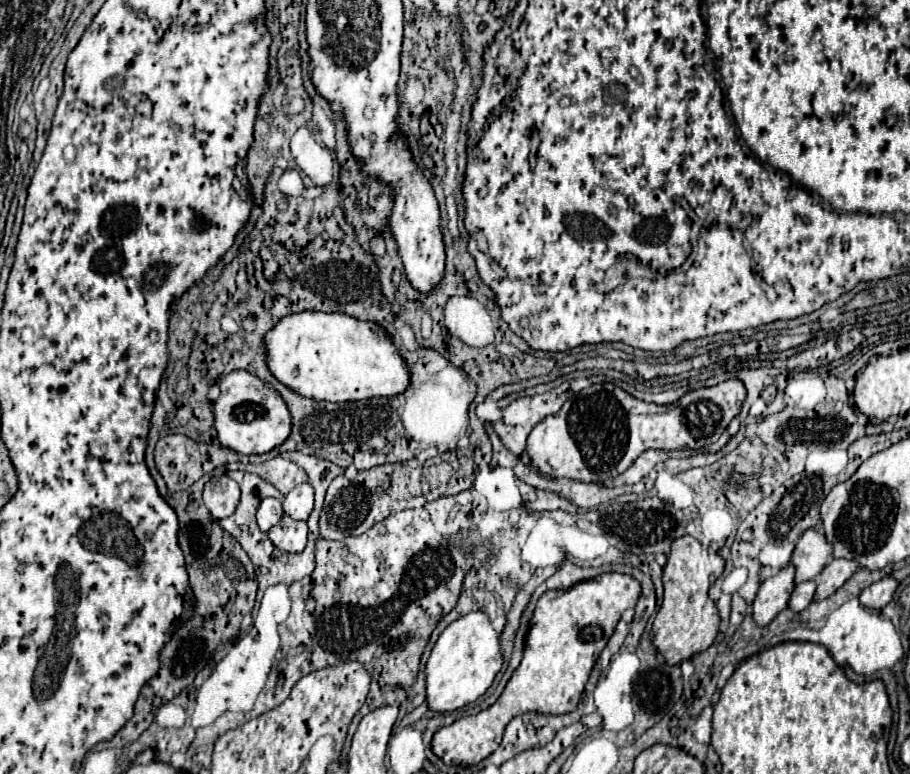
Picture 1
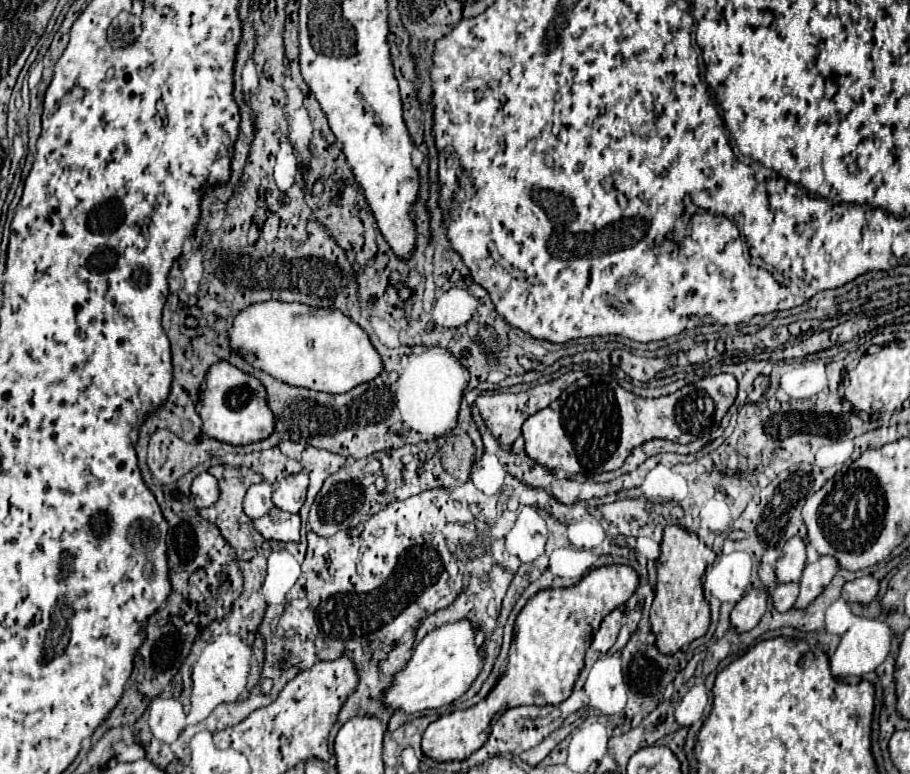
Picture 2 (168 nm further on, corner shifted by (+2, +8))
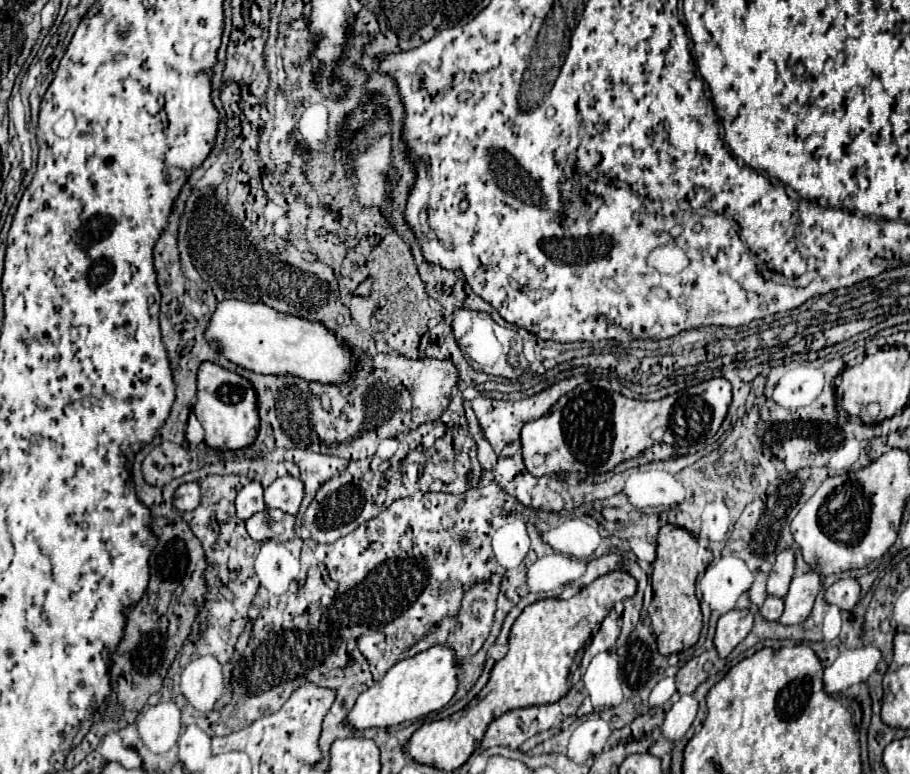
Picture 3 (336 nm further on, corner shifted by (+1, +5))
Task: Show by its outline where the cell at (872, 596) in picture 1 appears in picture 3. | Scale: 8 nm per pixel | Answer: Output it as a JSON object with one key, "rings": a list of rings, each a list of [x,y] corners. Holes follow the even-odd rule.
{"rings":[[[841,578],[825,590],[823,598],[827,600],[827,604],[835,604],[841,610],[851,610],[857,604],[857,600],[861,598],[859,592],[861,592],[861,588],[855,578]]]}

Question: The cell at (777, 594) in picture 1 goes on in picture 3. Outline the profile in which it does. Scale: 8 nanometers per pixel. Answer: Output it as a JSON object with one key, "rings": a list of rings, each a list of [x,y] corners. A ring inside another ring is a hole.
{"rings":[[[731,610],[723,614],[717,622],[715,630],[715,650],[719,658],[727,658],[731,650],[751,632],[753,626],[753,614],[749,610]]]}

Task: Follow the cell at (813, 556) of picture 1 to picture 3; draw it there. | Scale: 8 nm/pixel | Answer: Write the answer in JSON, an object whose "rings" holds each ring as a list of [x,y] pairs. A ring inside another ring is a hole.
{"rings":[[[783,550],[777,560],[773,570],[769,572],[767,578],[767,594],[777,596],[777,598],[785,598],[791,578],[793,578],[793,570],[795,570],[795,558],[791,550]]]}

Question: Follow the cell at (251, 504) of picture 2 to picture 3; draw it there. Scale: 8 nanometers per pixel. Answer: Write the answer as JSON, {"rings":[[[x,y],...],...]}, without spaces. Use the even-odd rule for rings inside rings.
{"rings":[[[249,482],[235,498],[235,508],[237,508],[237,516],[241,520],[251,518],[253,514],[265,510],[265,502],[263,502],[263,488],[259,482]]]}

